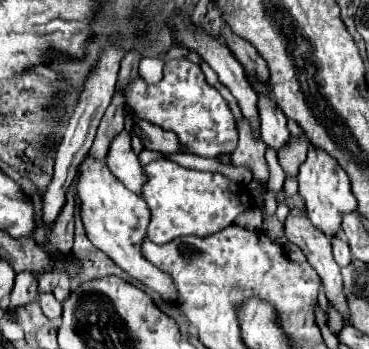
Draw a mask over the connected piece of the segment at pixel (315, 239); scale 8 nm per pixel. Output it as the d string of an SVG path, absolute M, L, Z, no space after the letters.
M291 212L285 222L285 236L291 244L299 246L307 258L307 262L313 266L313 270L319 274L325 296L331 302L331 306L343 316L345 326L349 326L349 304L343 294L343 278L341 268L335 264L331 256L331 240L323 236L323 232L315 230L315 226L307 220L305 212Z

